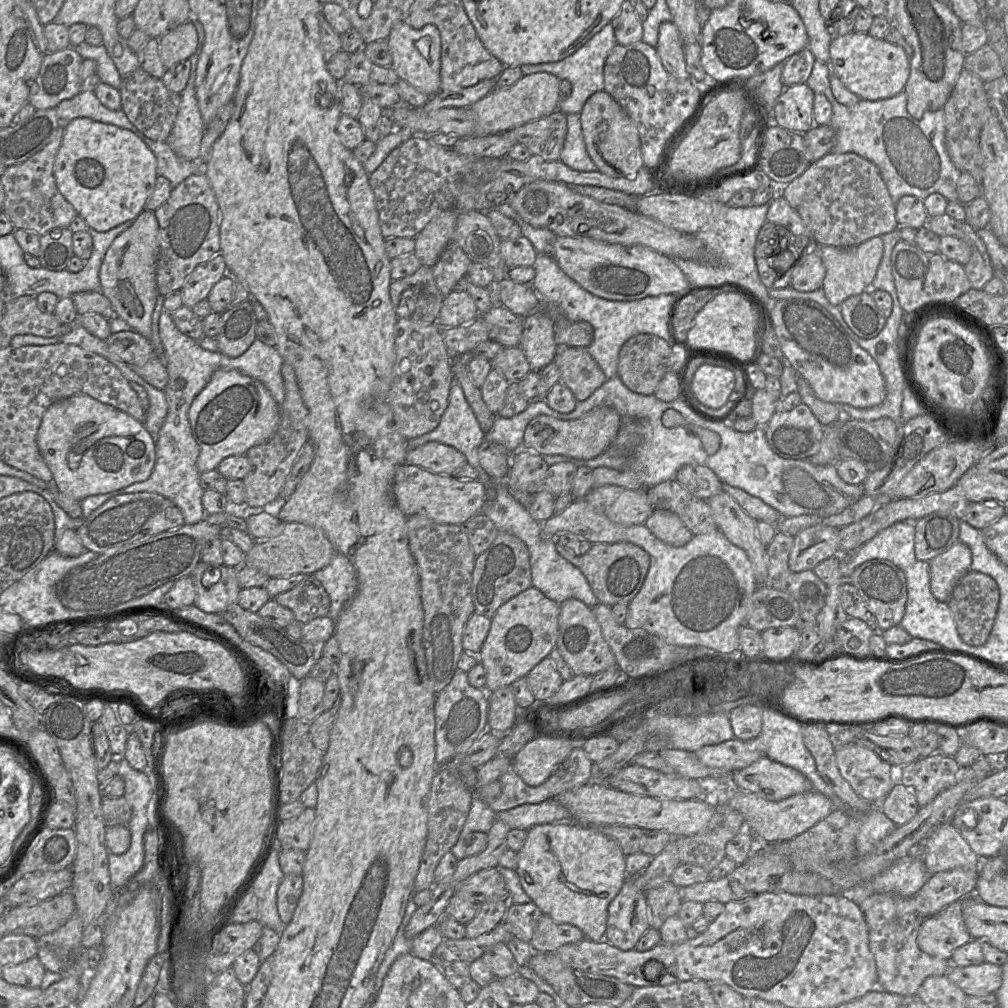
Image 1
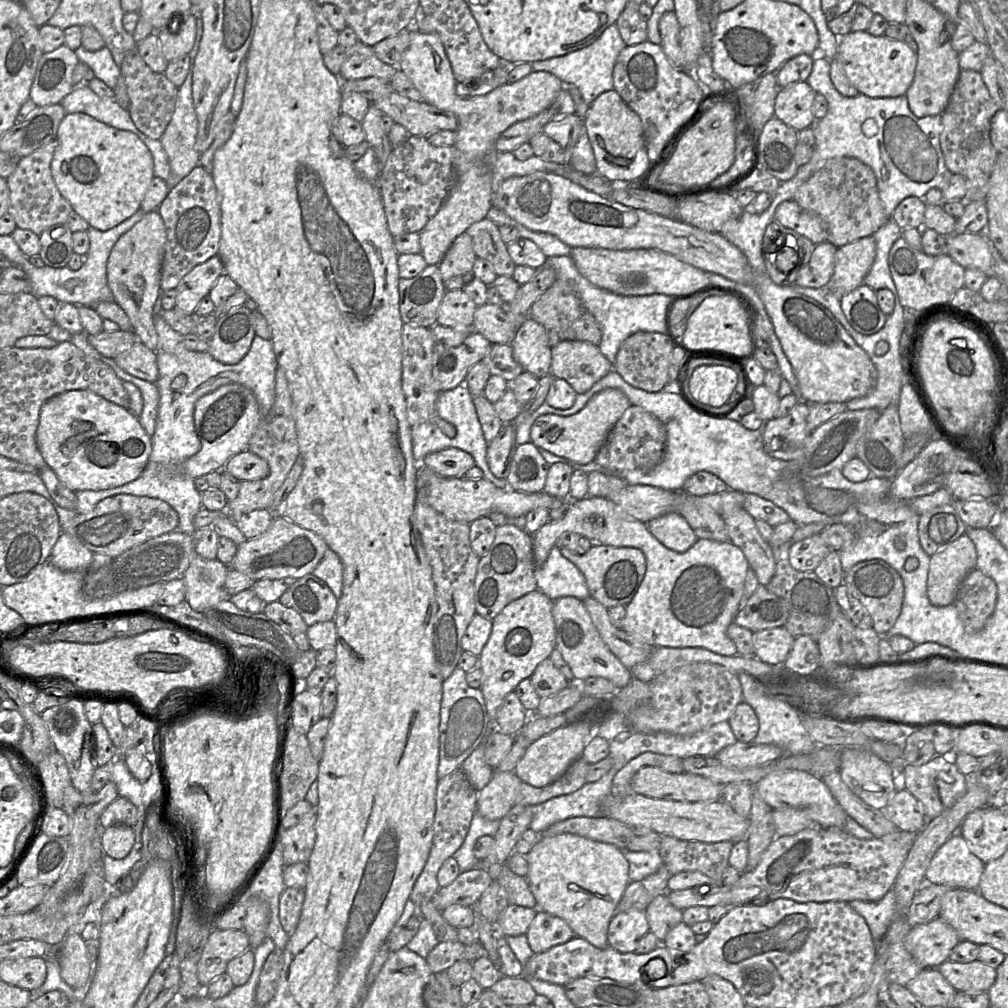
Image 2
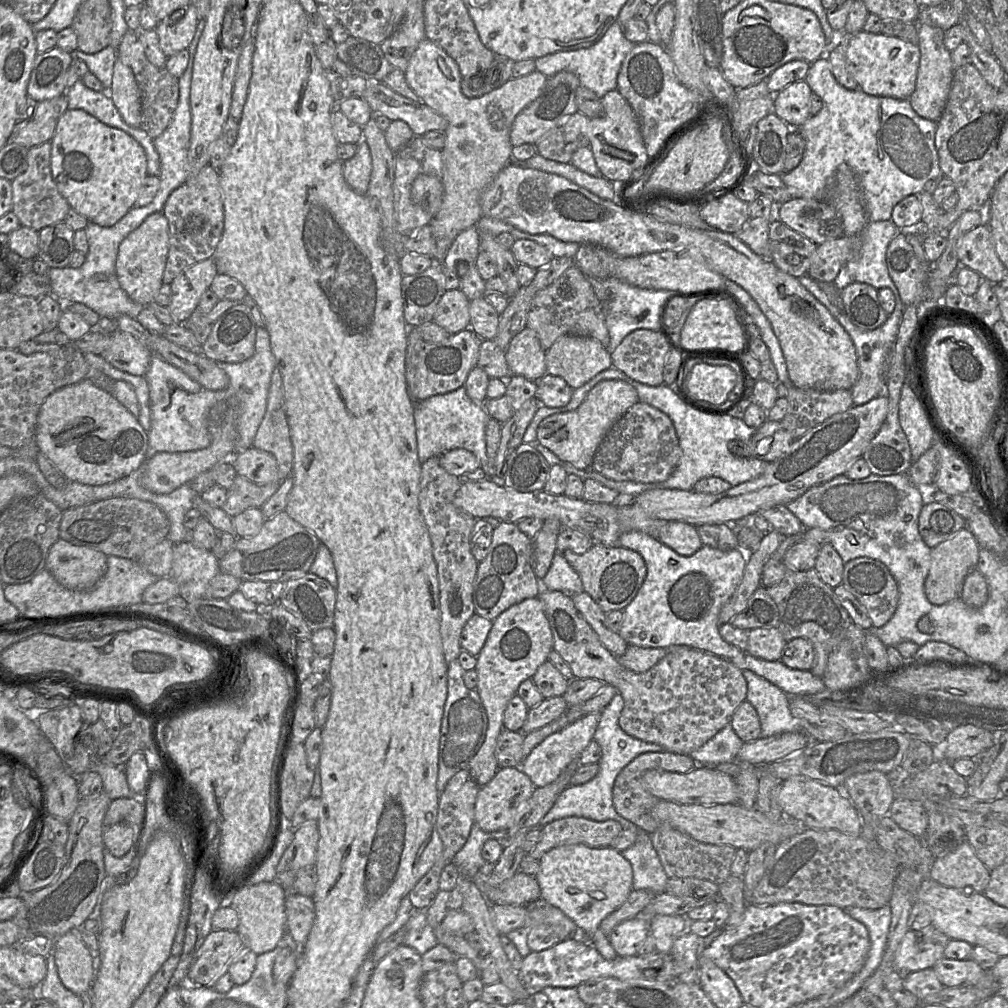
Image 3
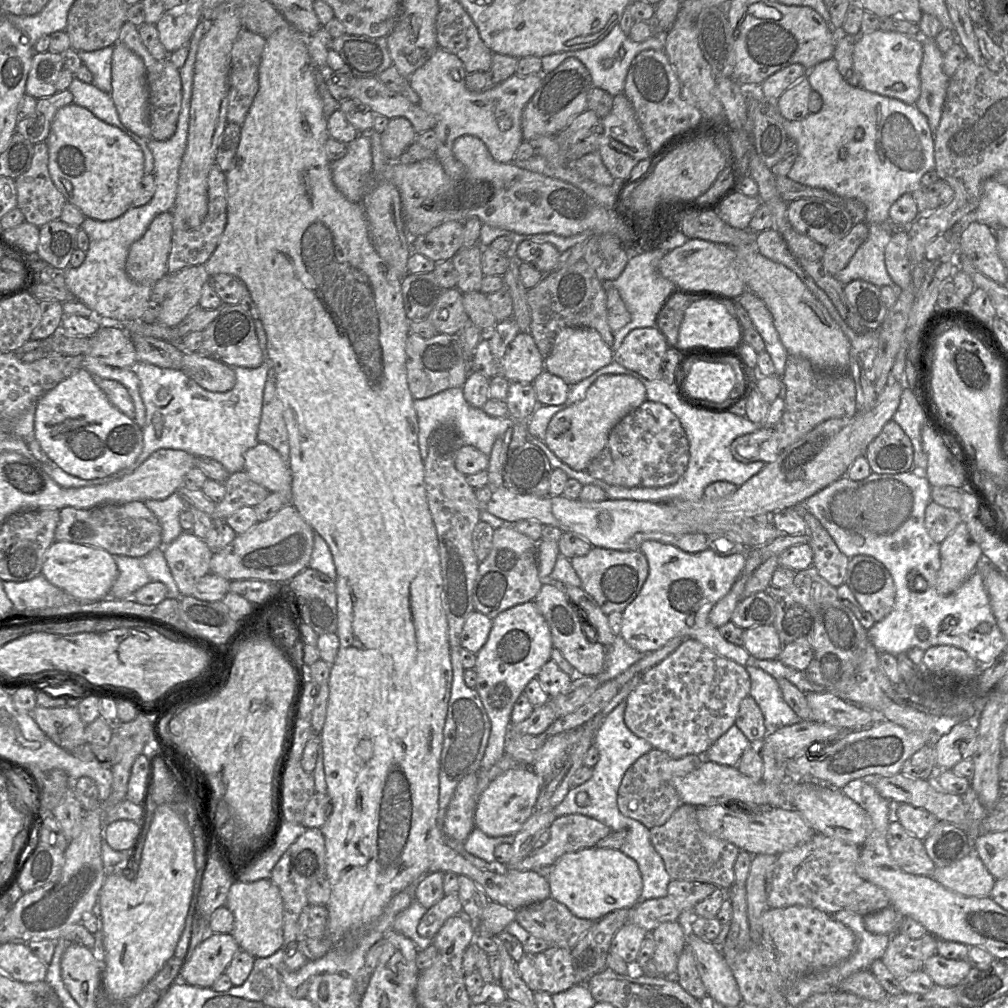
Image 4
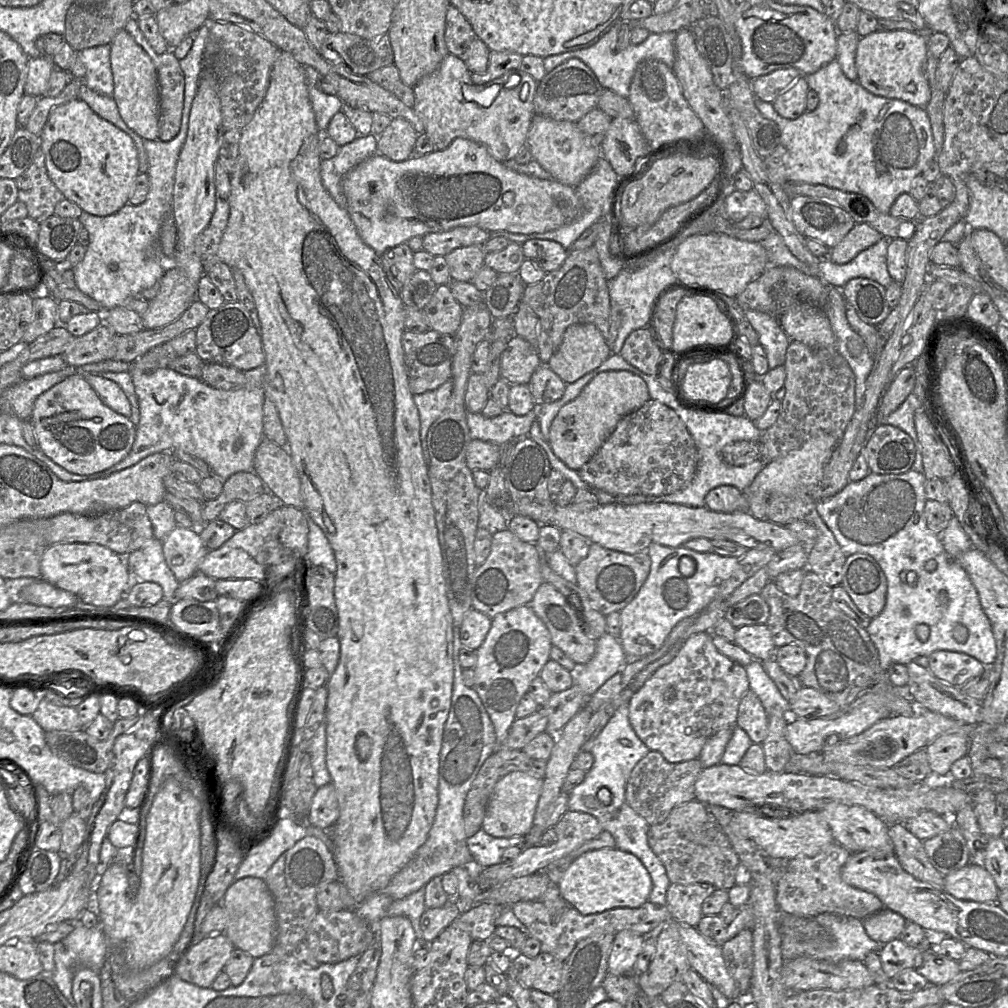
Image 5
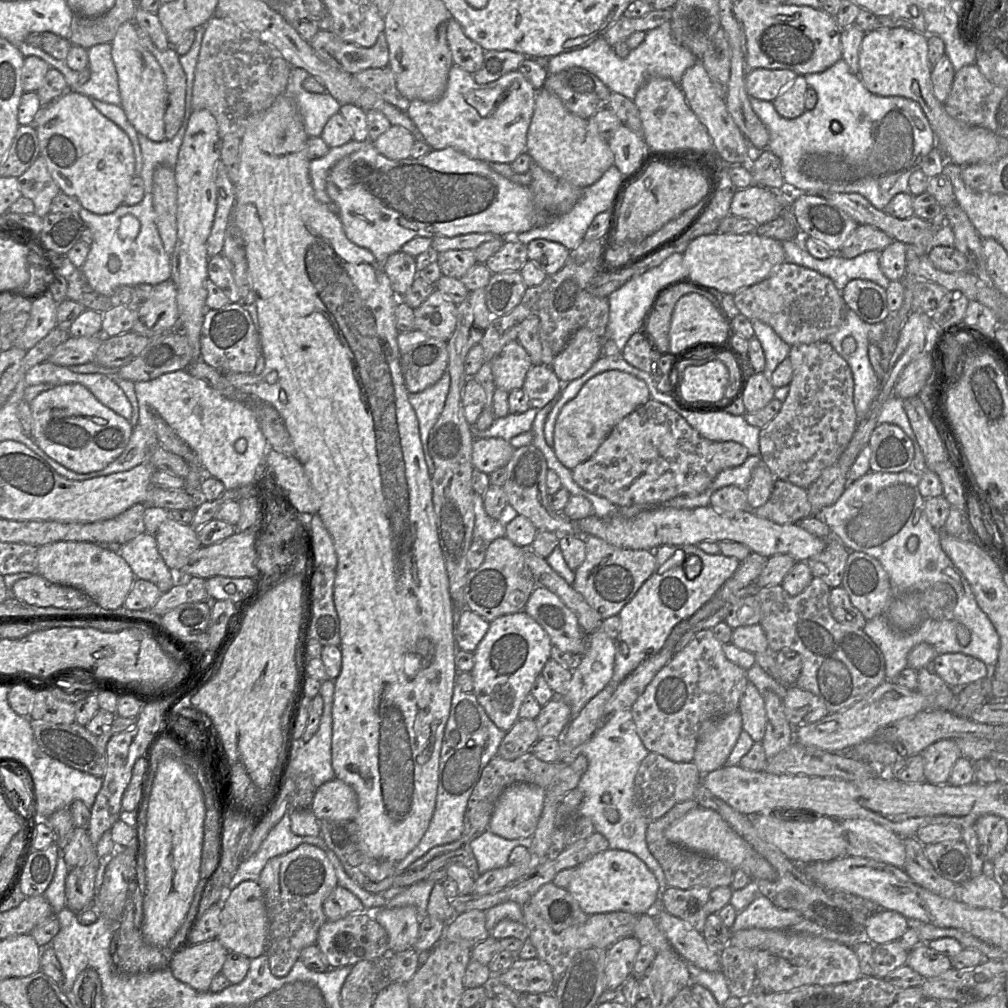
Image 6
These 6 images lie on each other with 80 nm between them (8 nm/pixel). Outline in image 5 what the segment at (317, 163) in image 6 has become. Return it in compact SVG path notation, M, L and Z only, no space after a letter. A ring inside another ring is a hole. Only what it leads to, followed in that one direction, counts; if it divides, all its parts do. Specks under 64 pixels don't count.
M358 135L350 143L340 146L338 153L320 162L320 175L324 188L343 208L347 199L342 189L344 176L356 165L377 152L378 135Z

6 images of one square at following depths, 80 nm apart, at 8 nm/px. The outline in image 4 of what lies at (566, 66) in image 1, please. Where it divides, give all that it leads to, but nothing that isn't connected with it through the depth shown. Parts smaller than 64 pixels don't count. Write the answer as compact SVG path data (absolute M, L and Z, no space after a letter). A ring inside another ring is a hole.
M616 23L608 35L593 46L580 50L558 52L542 57L541 74L552 72L568 58L576 58L587 68L594 87L601 88L616 96L624 93L625 80L631 63L644 50L664 51L664 35L652 35L645 41L634 42L623 32L620 25Z

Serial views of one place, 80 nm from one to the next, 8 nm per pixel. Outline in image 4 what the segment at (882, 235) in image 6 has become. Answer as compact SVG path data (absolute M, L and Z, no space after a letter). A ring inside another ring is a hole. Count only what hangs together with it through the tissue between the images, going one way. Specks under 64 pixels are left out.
M856 223L843 238L825 247L821 263L825 270L834 276L844 269L855 254L858 247L867 239L869 226Z

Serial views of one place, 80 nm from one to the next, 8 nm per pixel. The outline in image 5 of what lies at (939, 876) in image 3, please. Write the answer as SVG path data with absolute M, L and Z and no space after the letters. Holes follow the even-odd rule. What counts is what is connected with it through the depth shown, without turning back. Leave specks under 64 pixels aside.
M970 862L944 877L944 890L956 899L974 902L997 902L1000 890L982 863Z

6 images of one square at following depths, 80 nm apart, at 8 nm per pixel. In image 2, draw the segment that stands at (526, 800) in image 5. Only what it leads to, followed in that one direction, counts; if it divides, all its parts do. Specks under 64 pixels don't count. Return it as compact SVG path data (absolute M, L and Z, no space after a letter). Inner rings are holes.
M495 771L488 784L478 792L477 811L487 820L501 820L515 805L522 781L512 772Z

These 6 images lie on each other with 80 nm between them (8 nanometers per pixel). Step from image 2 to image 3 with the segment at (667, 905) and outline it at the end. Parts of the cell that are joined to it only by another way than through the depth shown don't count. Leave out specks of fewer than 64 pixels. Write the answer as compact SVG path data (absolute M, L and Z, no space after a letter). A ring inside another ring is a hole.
M655 915L647 918L650 934L654 937L656 951L669 954L673 943L687 932L688 920L680 915Z

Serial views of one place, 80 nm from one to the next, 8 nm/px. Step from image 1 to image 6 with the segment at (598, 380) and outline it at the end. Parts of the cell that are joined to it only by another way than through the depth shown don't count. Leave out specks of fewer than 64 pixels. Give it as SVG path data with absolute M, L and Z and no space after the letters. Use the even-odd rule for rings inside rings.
M585 327L573 333L550 366L563 384L581 377L602 356L602 339Z

